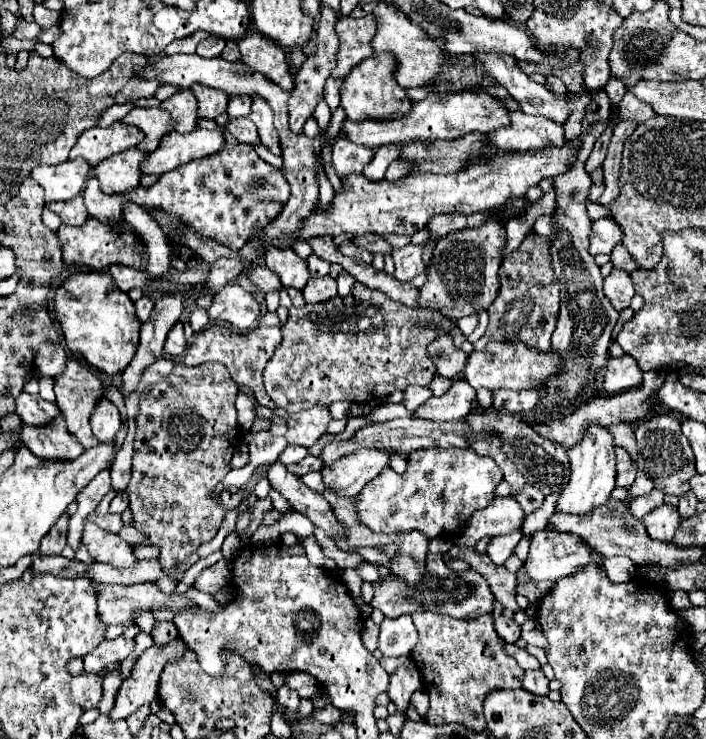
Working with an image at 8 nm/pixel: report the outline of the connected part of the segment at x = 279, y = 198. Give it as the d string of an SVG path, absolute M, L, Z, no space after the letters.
M237 142L233 146L225 146L223 150L219 150L219 154L207 156L207 158L199 158L195 162L189 162L187 166L181 166L179 170L171 170L163 176L159 176L159 180L151 186L151 188L135 188L129 190L125 194L103 194L97 180L89 178L87 186L83 188L83 198L85 198L85 206L87 212L101 220L101 222L117 222L121 218L121 206L131 200L139 206L157 206L165 212L173 212L177 216L181 216L181 220L185 224L189 224L191 228L199 230L205 238L213 238L233 250L241 250L245 246L245 242L249 240L251 228L259 228L259 226L267 226L269 222L273 222L273 218L283 210L285 202L289 200L289 184L283 178L281 170L267 164L265 160L259 158L259 154L255 152L255 148L251 144L245 142Z

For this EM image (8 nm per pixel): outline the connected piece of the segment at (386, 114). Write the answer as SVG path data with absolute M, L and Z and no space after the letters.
M373 54L359 66L351 68L341 88L341 108L345 110L347 118L363 122L363 118L405 118L411 112L411 100L393 78L395 72L393 60L395 58L391 54Z

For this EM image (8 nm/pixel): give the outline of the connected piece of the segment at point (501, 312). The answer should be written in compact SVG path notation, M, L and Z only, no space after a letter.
M555 234L551 238L525 238L521 242L521 246L507 254L501 262L499 268L499 280L501 280L501 288L499 288L499 296L495 298L495 302L489 306L489 328L485 332L485 336L475 342L475 348L481 350L485 346L485 340L509 340L509 342L527 342L527 346L535 348L535 350L543 350L547 352L551 348L551 332L555 330L555 322L557 322L557 312L559 312L559 282L555 282L555 274L553 274L553 266L551 266L551 254L549 254L549 244L555 240Z

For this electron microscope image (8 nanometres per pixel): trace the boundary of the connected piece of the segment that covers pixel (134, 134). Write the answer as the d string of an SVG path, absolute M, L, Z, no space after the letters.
M113 122L107 128L89 128L85 130L77 144L71 148L69 160L75 160L77 156L85 158L91 166L97 162L123 152L127 148L135 148L143 140L143 132L137 126L127 126L123 122Z

